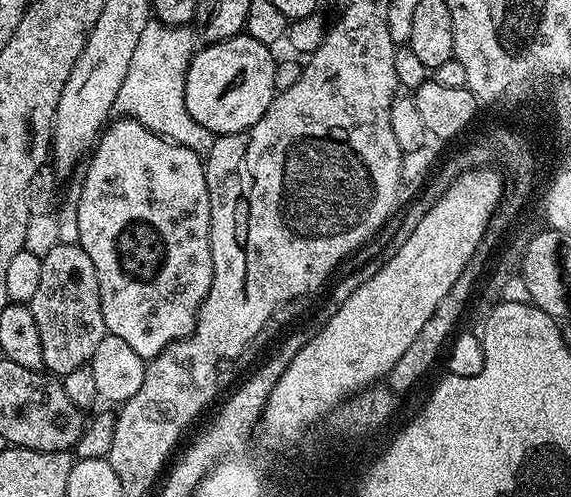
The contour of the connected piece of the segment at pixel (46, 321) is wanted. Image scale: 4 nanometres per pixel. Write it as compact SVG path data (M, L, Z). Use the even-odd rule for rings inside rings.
M53 243L41 258L39 287L28 303L39 327L43 343L43 366L50 374L64 379L71 371L86 368L107 330L99 295L99 275L80 243Z

